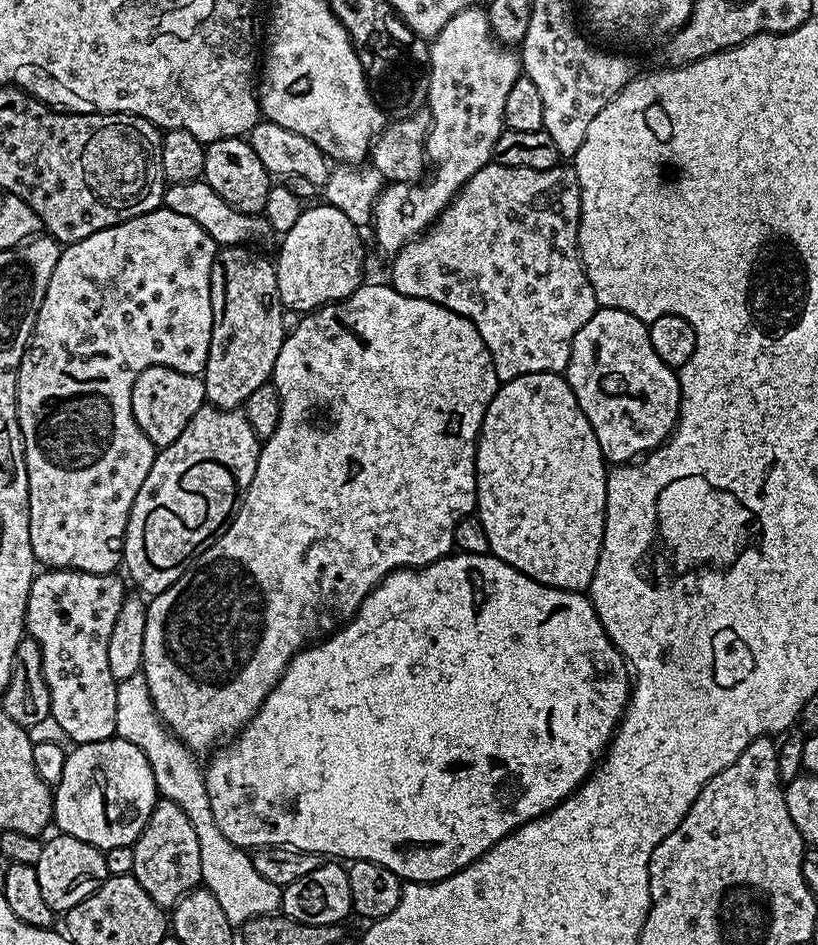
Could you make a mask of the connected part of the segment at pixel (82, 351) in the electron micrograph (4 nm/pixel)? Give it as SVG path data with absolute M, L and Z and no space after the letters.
M161 206L161 207L159 207L159 208L155 208L155 210L154 210L154 211L152 211L152 212L148 212L148 213L146 213L146 215L144 215L144 216L139 216L139 217L138 217L138 218L130 218L130 219L129 219L129 220L127 220L127 221L126 221L126 222L122 222L122 223L121 223L121 224L115 224L115 225L114 225L114 226L110 226L110 227L109 227L109 228L107 228L107 229L106 229L106 230L98 230L98 234L90 234L90 238L82 238L82 239L81 239L81 240L79 240L79 241L78 241L78 242L74 242L74 243L73 243L73 244L69 244L69 245L67 245L67 247L65 247L65 248L64 248L64 249L63 249L63 251L61 251L61 254L60 254L60 257L59 257L59 258L58 258L58 266L54 266L54 274L50 274L50 282L49 282L49 283L48 283L48 285L47 285L47 286L46 286L46 298L42 298L42 306L41 306L41 307L40 307L40 309L39 309L39 310L38 310L38 318L37 318L37 319L36 319L36 325L35 325L35 326L34 326L34 330L33 330L33 331L32 331L32 339L31 339L31 341L30 341L30 343L29 343L29 345L28 345L28 349L26 349L26 350L25 350L25 351L24 351L24 357L22 357L22 358L21 358L21 360L20 360L20 366L19 366L19 368L17 368L17 369L16 369L16 413L17 413L17 414L18 414L18 422L19 422L19 423L20 423L20 433L21 433L21 434L22 434L22 438L23 438L23 439L24 439L24 457L25 457L25 458L26 458L26 474L27 474L27 475L28 475L28 501L29 501L29 502L30 502L30 546L31 546L31 547L32 547L32 549L33 549L33 550L34 550L34 554L35 554L35 555L36 555L36 558L37 558L37 561L39 561L39 563L40 563L40 564L41 564L41 565L43 565L43 567L44 567L44 568L45 568L45 569L50 569L50 568L72 568L72 569L73 569L73 570L74 570L74 571L75 571L75 572L89 572L89 573L90 573L90 574L112 574L112 573L115 573L115 572L116 572L116 571L117 571L117 569L116 569L116 567L117 567L117 568L118 568L118 569L119 569L119 568L120 568L120 567L121 567L121 564L122 564L122 553L123 553L123 550L124 550L124 535L125 535L125 534L126 534L126 526L127 526L127 525L128 525L128 519L129 519L129 518L130 518L130 510L131 510L131 509L132 509L132 507L133 507L133 506L134 506L134 498L138 498L138 490L142 490L142 482L146 482L146 474L150 474L150 466L151 466L151 465L152 465L152 463L154 463L154 462L155 462L155 461L156 461L156 454L157 454L157 451L158 451L158 450L157 450L157 449L156 449L156 448L155 448L155 446L154 446L154 445L153 445L153 444L152 444L152 443L151 443L151 442L150 442L150 438L146 438L146 434L142 434L142 430L141 430L141 429L140 429L140 427L139 427L139 426L138 426L138 422L137 422L137 421L136 421L136 419L135 419L135 418L134 418L134 414L133 414L133 413L132 413L132 391L133 391L133 390L134 390L134 382L135 382L135 381L136 381L136 379L137 379L137 378L138 378L138 374L142 374L142 370L146 370L146 369L147 369L147 368L149 368L149 367L150 367L150 366L154 366L154 365L155 365L155 364L167 364L167 365L171 365L171 364L172 364L172 363L173 363L173 362L180 362L180 361L176 361L176 360L196 360L196 362L203 362L203 360L205 360L205 359L206 359L206 358L207 358L207 356L208 356L208 351L209 351L209 350L210 350L210 334L211 334L211 333L212 333L212 303L211 303L211 302L210 302L210 274L211 274L211 273L212 273L212 267L213 267L213 266L214 266L214 258L215 258L215 257L216 257L216 253L217 253L217 251L218 251L218 244L217 244L217 241L214 241L214 240L212 240L212 239L211 239L211 238L210 238L210 234L206 234L206 230L202 230L202 226L198 226L198 222L194 222L194 221L193 221L193 220L191 220L191 219L190 219L190 218L185 218L185 217L184 217L184 216L183 216L183 215L182 215L182 214L174 214L174 213L173 213L173 212L172 212L172 211L171 211L171 210L170 210L170 209L169 209L169 208L165 208L165 207L163 207L163 206Z

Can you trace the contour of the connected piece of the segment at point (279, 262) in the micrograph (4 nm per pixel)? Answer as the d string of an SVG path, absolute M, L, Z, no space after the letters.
M320 202L305 207L294 226L288 232L283 233L283 242L280 246L278 258L276 257L276 277L280 303L285 309L295 310L299 314L307 314L317 311L327 303L335 303L352 296L354 290L363 283L362 270L364 268L364 246L360 238L359 227L352 220L327 202Z

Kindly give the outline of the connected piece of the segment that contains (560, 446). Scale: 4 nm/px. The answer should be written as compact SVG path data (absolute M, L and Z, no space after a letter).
M539 372L538 374L522 374L522 378L505 380L497 387L494 398L484 415L480 427L480 439L476 442L476 512L483 528L486 529L488 551L502 562L514 566L522 574L537 580L551 588L561 588L567 592L587 593L592 585L594 570L598 570L598 558L604 545L604 515L606 514L606 486L609 469L602 450L598 446L598 438L586 418L582 414L582 406L578 406L578 398L568 385L567 379L559 372Z

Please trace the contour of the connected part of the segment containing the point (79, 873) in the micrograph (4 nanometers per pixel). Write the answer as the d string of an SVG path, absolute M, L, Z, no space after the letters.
M56 834L52 841L49 839L45 843L42 858L38 858L35 866L38 886L46 898L46 906L50 906L54 914L63 914L78 906L82 898L94 894L94 890L98 890L98 886L102 886L102 882L109 877L106 858L101 849L63 834Z

